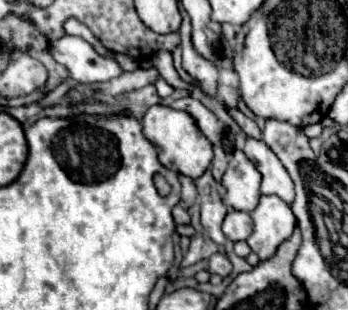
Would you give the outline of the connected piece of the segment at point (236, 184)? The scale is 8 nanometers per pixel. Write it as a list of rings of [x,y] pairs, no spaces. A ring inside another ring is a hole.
[[[236,150],[228,162],[226,174],[222,178],[222,186],[226,190],[224,204],[242,210],[252,212],[254,206],[258,206],[260,200],[260,172],[256,166],[244,156],[242,150]]]

